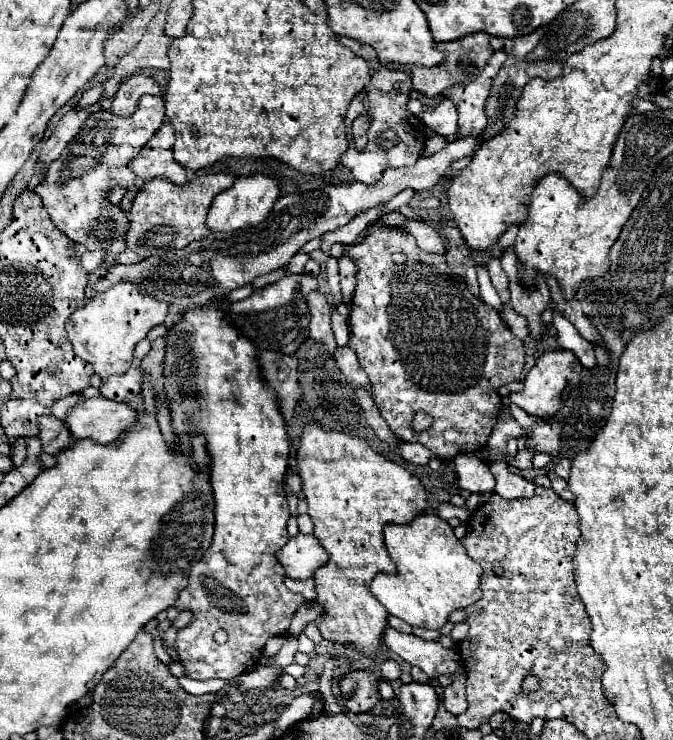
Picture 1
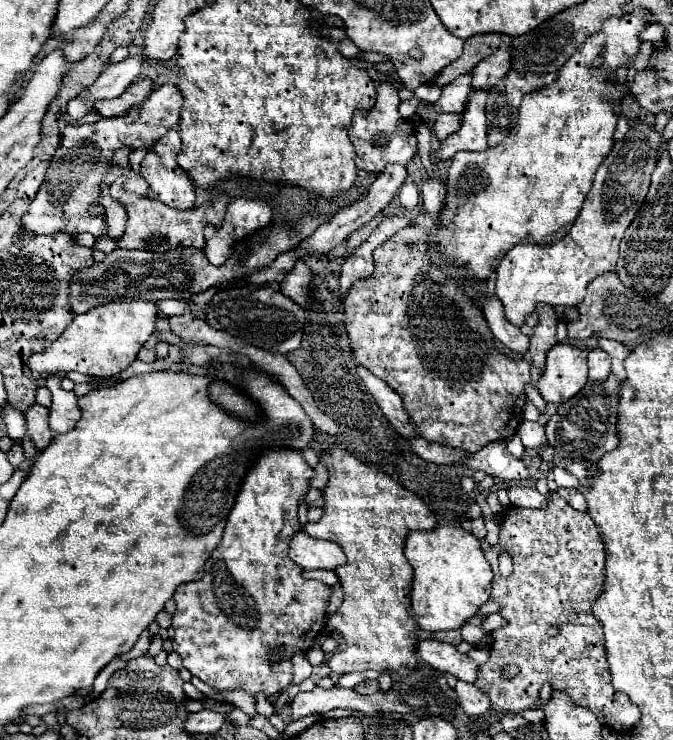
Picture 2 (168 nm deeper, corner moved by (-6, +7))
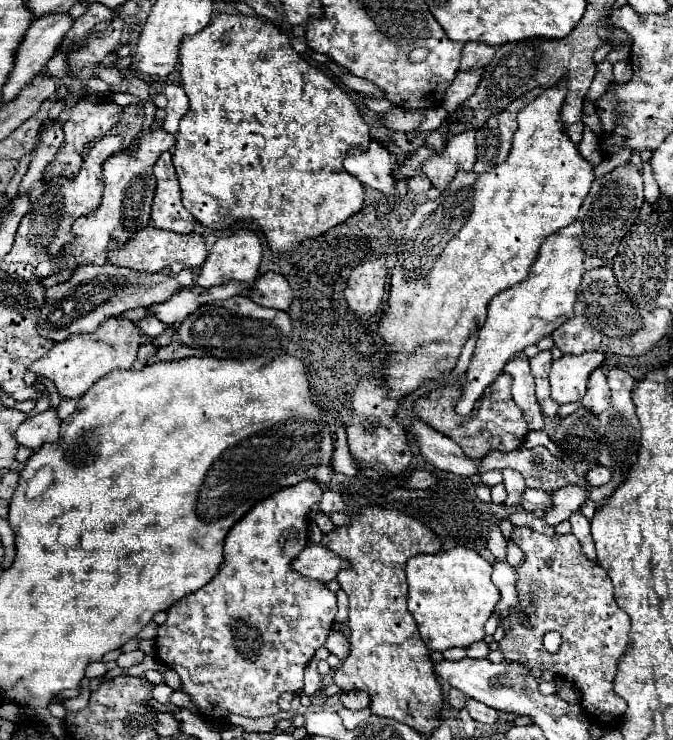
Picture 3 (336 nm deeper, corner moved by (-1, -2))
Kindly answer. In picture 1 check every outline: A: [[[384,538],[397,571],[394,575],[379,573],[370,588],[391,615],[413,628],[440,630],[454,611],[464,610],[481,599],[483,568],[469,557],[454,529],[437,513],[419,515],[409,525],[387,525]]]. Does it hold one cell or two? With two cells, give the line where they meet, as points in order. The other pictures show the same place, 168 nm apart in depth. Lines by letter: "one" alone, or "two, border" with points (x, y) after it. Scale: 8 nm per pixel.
A: one

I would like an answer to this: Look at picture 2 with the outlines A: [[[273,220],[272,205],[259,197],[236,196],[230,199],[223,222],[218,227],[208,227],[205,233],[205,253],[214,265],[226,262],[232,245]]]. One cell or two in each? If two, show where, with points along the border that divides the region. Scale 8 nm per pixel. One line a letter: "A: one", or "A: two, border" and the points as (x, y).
A: one

